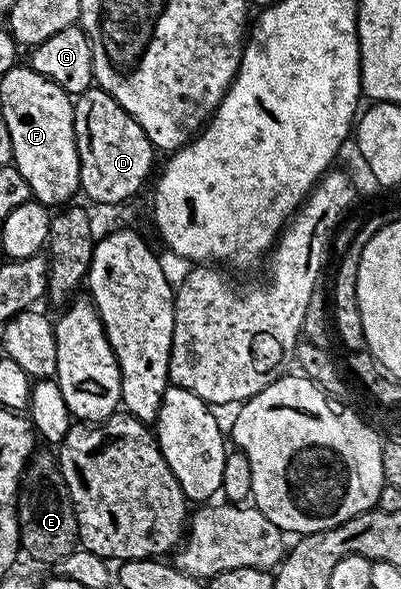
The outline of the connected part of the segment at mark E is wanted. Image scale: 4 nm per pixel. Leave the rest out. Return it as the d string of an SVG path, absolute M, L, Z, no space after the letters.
M33 452L32 460L24 468L24 476L18 498L18 523L20 524L20 548L44 565L55 566L66 560L78 548L78 519L70 491L62 479L59 460L48 453Z

